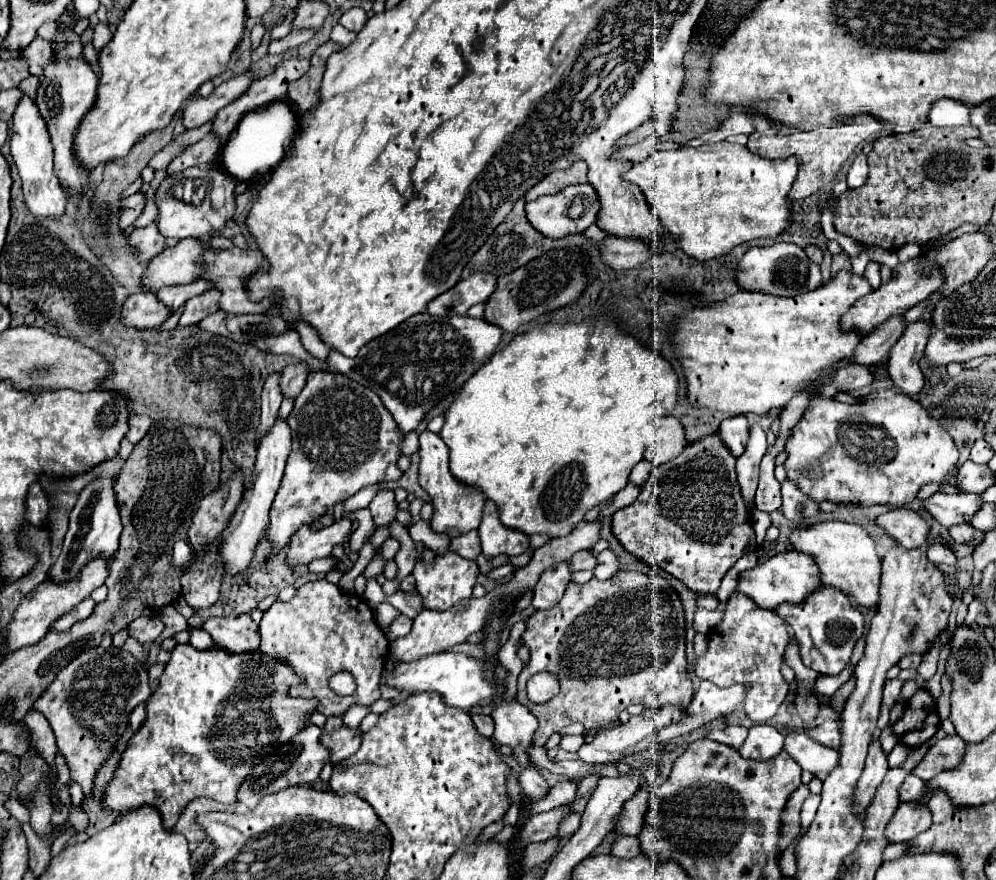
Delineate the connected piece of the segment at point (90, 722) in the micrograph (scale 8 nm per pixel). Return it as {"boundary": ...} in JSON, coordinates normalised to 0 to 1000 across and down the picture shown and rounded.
{"boundary":[[[97,734],[81,741],[71,755],[67,755],[67,759],[59,761],[51,780],[35,795],[31,807],[41,809],[49,818],[57,839],[57,850],[67,864],[71,886],[89,902],[95,877],[113,855],[119,834],[128,830],[130,811],[150,791],[152,780],[148,761],[136,745],[115,734],[109,739]]]}

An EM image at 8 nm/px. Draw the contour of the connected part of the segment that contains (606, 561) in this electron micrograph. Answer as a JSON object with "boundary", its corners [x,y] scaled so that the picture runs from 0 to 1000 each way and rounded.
{"boundary":[[[605,625],[599,632],[599,643],[595,645],[595,655],[597,657],[611,657],[613,652],[617,652],[623,645],[619,632],[613,625]]]}

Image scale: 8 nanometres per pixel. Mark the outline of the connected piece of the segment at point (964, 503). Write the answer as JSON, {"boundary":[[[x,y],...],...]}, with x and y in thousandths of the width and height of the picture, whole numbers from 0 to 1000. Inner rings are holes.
{"boundary":[[[939,559],[927,568],[927,577],[949,600],[959,595],[971,595],[983,580],[983,564],[969,561],[949,561]]]}

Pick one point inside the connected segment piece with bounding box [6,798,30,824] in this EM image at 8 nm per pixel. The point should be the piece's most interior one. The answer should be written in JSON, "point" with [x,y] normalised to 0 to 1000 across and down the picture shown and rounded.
{"point":[19,922]}

